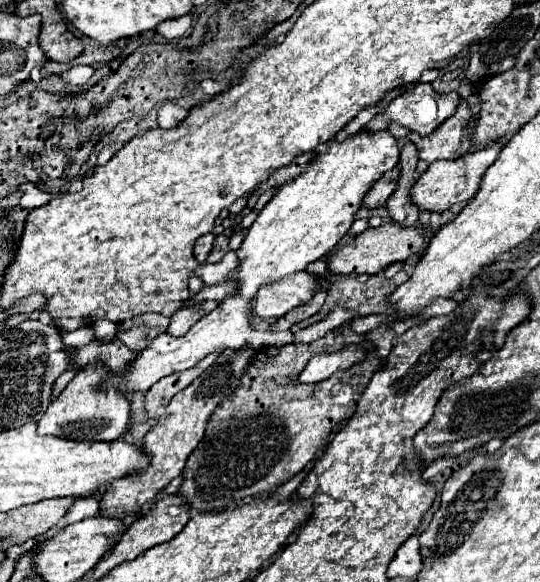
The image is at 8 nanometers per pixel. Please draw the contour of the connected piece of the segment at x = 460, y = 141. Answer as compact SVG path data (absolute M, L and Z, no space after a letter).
M465 77L461 79L459 95L459 111L455 111L455 115L451 115L439 129L425 137L415 133L409 135L409 139L417 145L419 159L423 159L425 163L433 163L439 159L455 159L471 149L469 121L479 113L479 97L471 91L471 83Z

